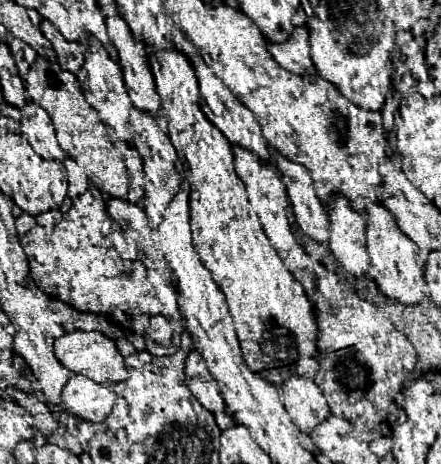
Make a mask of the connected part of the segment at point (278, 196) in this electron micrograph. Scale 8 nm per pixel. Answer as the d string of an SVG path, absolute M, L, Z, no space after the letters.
M234 147L234 163L236 163L236 173L238 177L244 181L246 191L248 191L248 199L254 205L254 209L258 211L264 231L270 237L270 241L274 243L278 255L290 251L292 253L292 235L288 231L288 221L286 221L286 193L282 187L282 181L278 179L278 175L268 169L256 155L252 155L250 151L242 149L242 147Z

